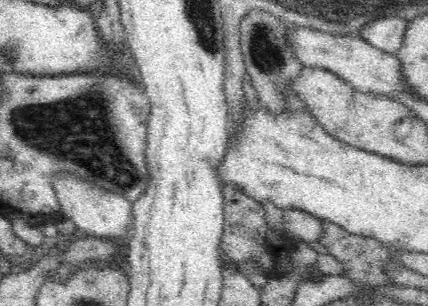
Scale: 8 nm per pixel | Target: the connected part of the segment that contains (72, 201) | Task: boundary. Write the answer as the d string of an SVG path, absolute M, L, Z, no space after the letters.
M53 173L53 188L64 217L71 218L81 235L121 239L133 223L132 203L122 195L79 179L72 173Z

